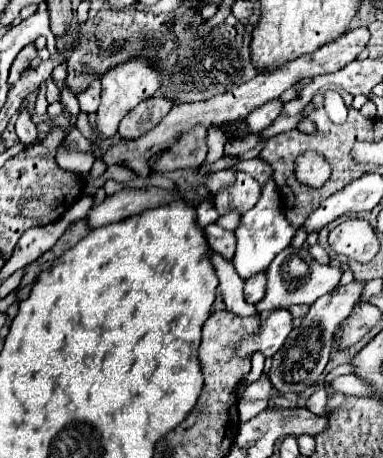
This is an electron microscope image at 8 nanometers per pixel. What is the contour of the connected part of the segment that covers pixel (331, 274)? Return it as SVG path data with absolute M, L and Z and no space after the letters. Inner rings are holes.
M287 247L283 253L279 253L279 257L275 257L275 261L269 265L269 269L265 271L265 275L267 275L267 293L265 293L265 297L257 303L257 311L261 313L261 311L265 311L265 309L277 309L277 307L281 307L281 309L287 309L289 305L293 305L293 303L307 303L307 305L311 305L311 303L315 303L319 297L331 293L337 285L339 285L339 269L337 267L331 267L329 265L321 265L315 260L309 259L307 257L307 253L301 253L301 251L305 251L305 247L303 249L293 249L293 247ZM291 253L297 253L307 265L309 265L309 273L307 273L307 277L303 277L303 279L295 279L295 283L293 281L289 281L289 279L283 279L283 267L287 265L287 259L289 259L289 255Z

